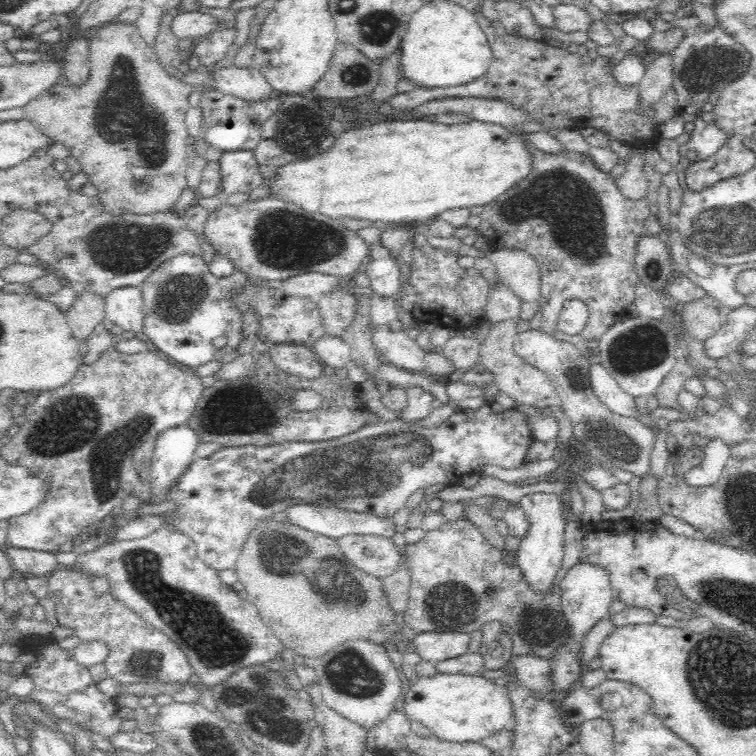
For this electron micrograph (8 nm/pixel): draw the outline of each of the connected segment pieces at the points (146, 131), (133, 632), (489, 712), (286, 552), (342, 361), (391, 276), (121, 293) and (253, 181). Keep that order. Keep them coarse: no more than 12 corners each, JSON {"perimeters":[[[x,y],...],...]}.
{"perimeters":[[[134,24],[89,38],[84,86],[24,116],[108,207],[174,208],[190,82]],[[49,577],[58,624],[110,643],[123,686],[182,684],[186,653],[91,578]],[[436,671],[401,706],[441,739],[484,738],[513,724],[506,687]],[[259,518],[233,569],[296,657],[399,628],[338,539]],[[320,336],[310,345],[328,370],[351,360],[341,337]],[[377,243],[362,265],[368,290],[393,298],[402,286],[399,264]],[[141,289],[112,290],[103,301],[108,325],[144,331]],[[254,149],[220,158],[224,197],[266,181]]]}

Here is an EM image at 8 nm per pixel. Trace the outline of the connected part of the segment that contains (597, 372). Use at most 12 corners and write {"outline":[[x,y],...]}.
{"outline":[[602,365],[588,370],[594,395],[613,412],[640,412],[634,398]]}

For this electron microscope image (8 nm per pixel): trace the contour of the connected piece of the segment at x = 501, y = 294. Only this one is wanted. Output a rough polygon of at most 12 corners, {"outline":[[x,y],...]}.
{"outline":[[504,283],[486,306],[492,324],[517,320],[523,303]]}

